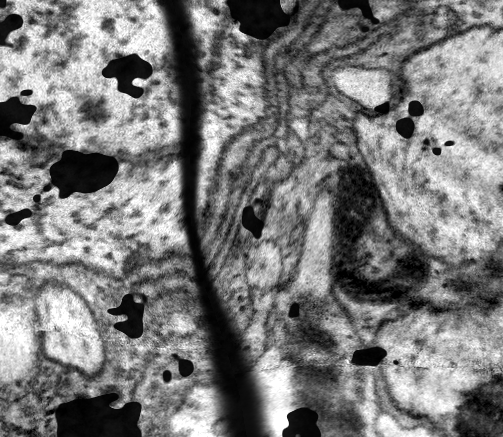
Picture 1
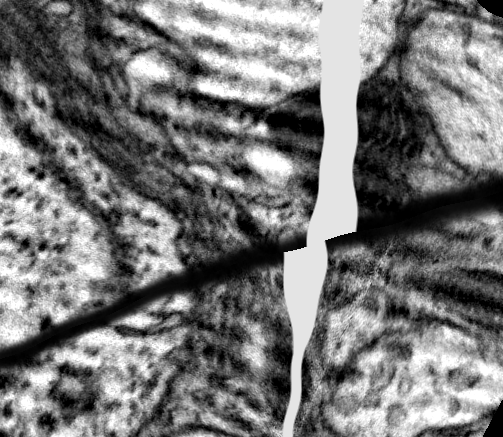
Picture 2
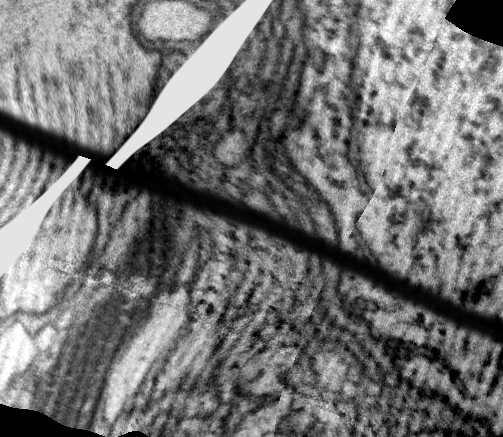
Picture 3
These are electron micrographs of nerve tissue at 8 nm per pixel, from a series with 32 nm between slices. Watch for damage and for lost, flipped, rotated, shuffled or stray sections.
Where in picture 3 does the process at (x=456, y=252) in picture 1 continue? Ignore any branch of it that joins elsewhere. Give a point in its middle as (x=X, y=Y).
(x=51, y=31)

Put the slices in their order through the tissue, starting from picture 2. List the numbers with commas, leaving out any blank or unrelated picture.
2, 3, 1

